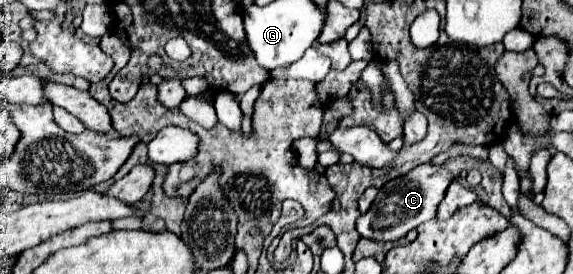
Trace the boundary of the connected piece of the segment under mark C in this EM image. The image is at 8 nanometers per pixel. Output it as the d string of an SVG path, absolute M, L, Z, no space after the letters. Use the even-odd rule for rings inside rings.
M420 164L414 170L410 170L408 174L390 180L388 184L384 184L378 190L378 196L372 202L378 206L370 208L366 214L362 214L356 220L356 230L360 232L362 238L370 238L370 240L384 240L384 242L400 240L418 224L434 218L436 206L444 198L444 192L446 192L448 184L452 182L452 178L454 178L454 174L444 166ZM382 204L388 204L388 206L382 206Z

